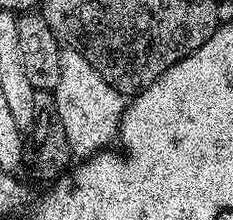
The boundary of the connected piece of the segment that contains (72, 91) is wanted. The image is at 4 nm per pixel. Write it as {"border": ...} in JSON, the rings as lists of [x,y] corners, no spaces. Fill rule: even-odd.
{"border":[[[63,49],[61,79],[57,79],[53,96],[61,127],[65,127],[65,139],[69,139],[69,147],[76,158],[86,159],[102,154],[106,145],[116,144],[125,108],[124,94],[109,87],[109,83],[101,79],[93,63],[85,59],[85,55],[72,49]]]}

